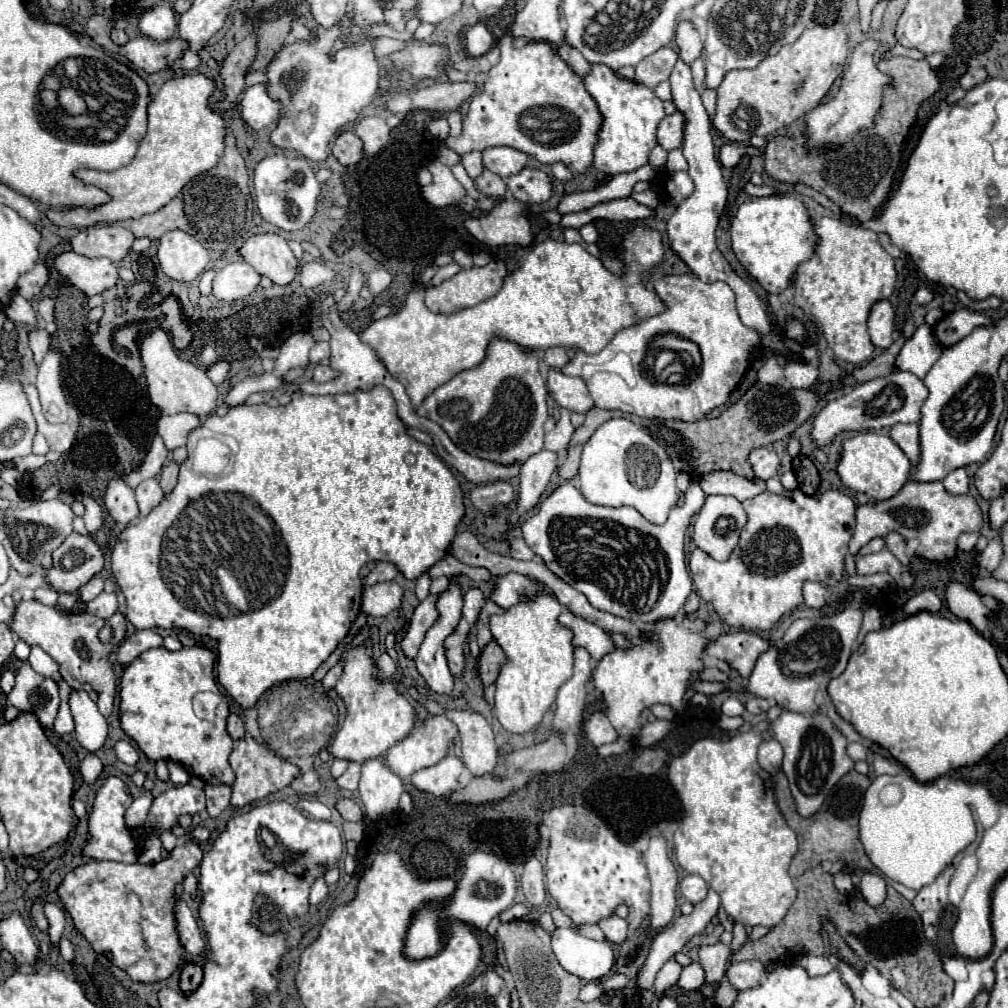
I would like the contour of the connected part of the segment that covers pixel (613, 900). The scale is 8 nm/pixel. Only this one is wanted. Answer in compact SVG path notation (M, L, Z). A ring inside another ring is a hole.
M575 804L551 808L545 816L549 826L547 890L559 908L577 924L597 924L611 916L619 904L629 906L629 922L641 924L649 912L651 884L641 852L621 842L611 828L591 810Z

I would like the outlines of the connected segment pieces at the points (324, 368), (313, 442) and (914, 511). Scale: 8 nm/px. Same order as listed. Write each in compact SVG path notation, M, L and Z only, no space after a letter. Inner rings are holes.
M317 364L313 370L313 382L329 382L333 378L333 370L329 370L327 364Z
M373 386L369 390L355 390L355 392L327 394L327 396L311 396L305 392L293 392L291 402L287 406L277 406L277 408L271 408L269 404L253 404L253 406L241 404L241 406L231 408L225 416L209 416L199 428L195 428L187 438L187 452L189 452L189 456L179 468L177 486L145 518L139 518L135 524L129 524L121 532L121 536L113 548L111 566L113 566L113 574L117 578L117 584L127 598L125 616L137 630L143 630L143 628L187 630L191 634L209 636L219 642L217 680L241 708L253 708L257 704L257 700L261 698L261 694L279 682L311 678L311 674L329 658L329 654L337 650L337 646L349 634L353 620L361 612L363 584L361 584L359 570L367 562L391 562L399 568L399 572L407 580L415 580L415 578L419 578L419 574L427 572L433 564L437 564L439 560L443 560L449 554L449 546L455 538L455 530L465 516L463 490L461 490L459 480L451 474L451 470L443 464L443 460L427 444L421 444L407 434L407 426L397 416L395 400L385 386ZM167 530L171 534L171 542L197 542L197 578L181 580L181 584L179 584L179 586L183 586L181 596L175 596L175 592L163 580L163 574L161 574L161 544L163 544L163 534ZM219 564L229 570L233 570L235 566L237 568L243 566L243 572L247 566L247 578L253 578L253 584L257 584L257 588L259 588L259 596L253 596L251 608L247 612L239 612L237 608L231 608L225 602L225 596L223 596L221 586L215 576L215 568Z
M907 482L901 492L885 502L865 504L857 508L857 526L849 542L849 552L857 554L871 538L887 536L891 530L901 532L903 538L919 538L919 556L929 560L951 558L957 550L957 538L961 532L979 532L983 524L981 508L971 494L949 494L941 482Z

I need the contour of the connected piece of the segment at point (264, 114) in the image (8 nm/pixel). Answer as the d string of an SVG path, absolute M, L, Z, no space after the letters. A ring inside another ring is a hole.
M257 84L245 90L241 96L241 118L253 128L253 130L263 130L277 122L281 114L281 102L271 98L267 92L265 84Z

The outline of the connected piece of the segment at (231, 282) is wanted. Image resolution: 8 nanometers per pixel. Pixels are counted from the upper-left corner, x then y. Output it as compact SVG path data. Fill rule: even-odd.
M247 262L223 266L213 280L213 296L223 302L235 302L249 296L259 286L261 276Z

